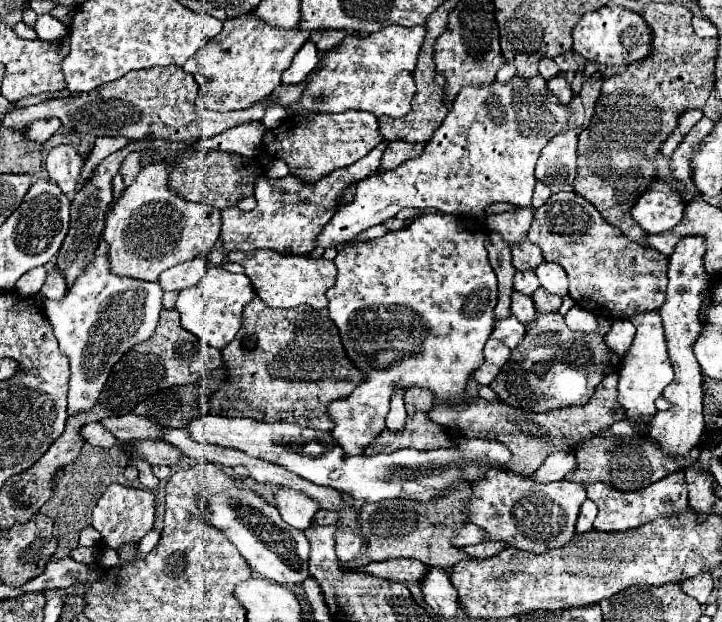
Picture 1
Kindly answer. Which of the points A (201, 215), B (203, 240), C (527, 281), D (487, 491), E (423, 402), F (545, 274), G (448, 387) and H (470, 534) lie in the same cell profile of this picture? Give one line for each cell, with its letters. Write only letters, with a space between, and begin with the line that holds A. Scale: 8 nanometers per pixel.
A B
C
D
E
F
G
H

